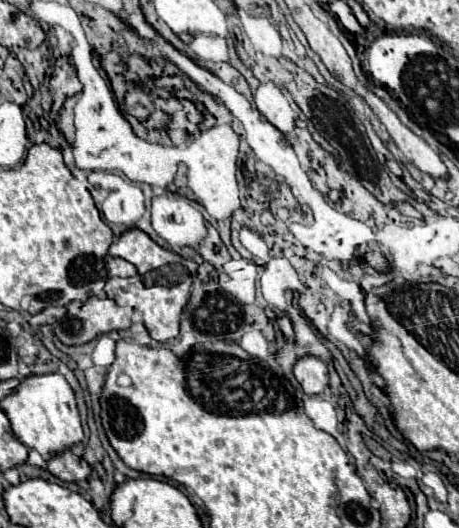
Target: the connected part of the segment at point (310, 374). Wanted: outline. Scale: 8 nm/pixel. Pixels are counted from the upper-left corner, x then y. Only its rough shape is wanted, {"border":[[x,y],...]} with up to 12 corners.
{"border":[[318,357],[298,359],[294,375],[306,395],[328,387],[328,367]]}

